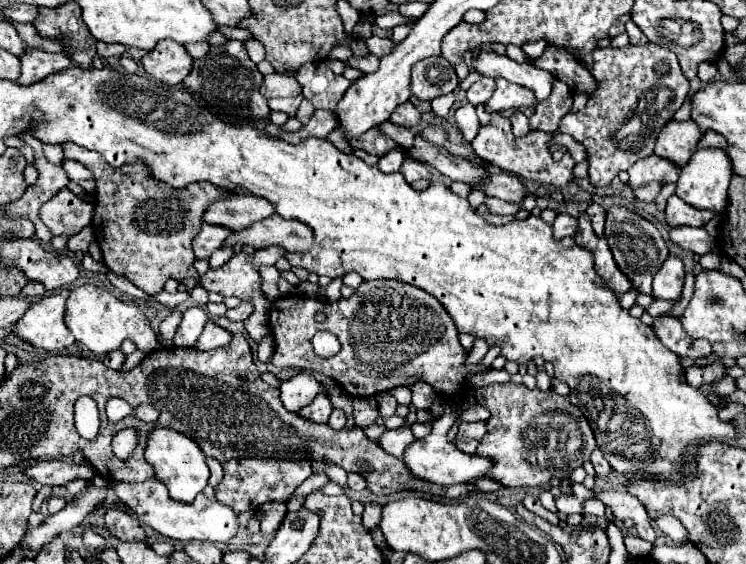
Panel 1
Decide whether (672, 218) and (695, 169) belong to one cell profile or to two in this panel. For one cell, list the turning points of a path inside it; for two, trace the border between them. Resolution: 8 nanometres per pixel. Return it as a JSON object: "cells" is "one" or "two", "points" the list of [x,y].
{"cells":"two","points":[[676,194],[684,202],[700,210],[712,209],[718,214]]}

